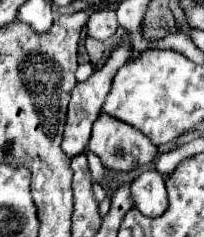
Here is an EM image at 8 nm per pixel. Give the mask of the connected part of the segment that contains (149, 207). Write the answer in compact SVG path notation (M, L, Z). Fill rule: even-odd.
M147 171L139 175L131 185L131 195L135 199L135 207L147 217L163 215L169 207L165 181L157 171Z

